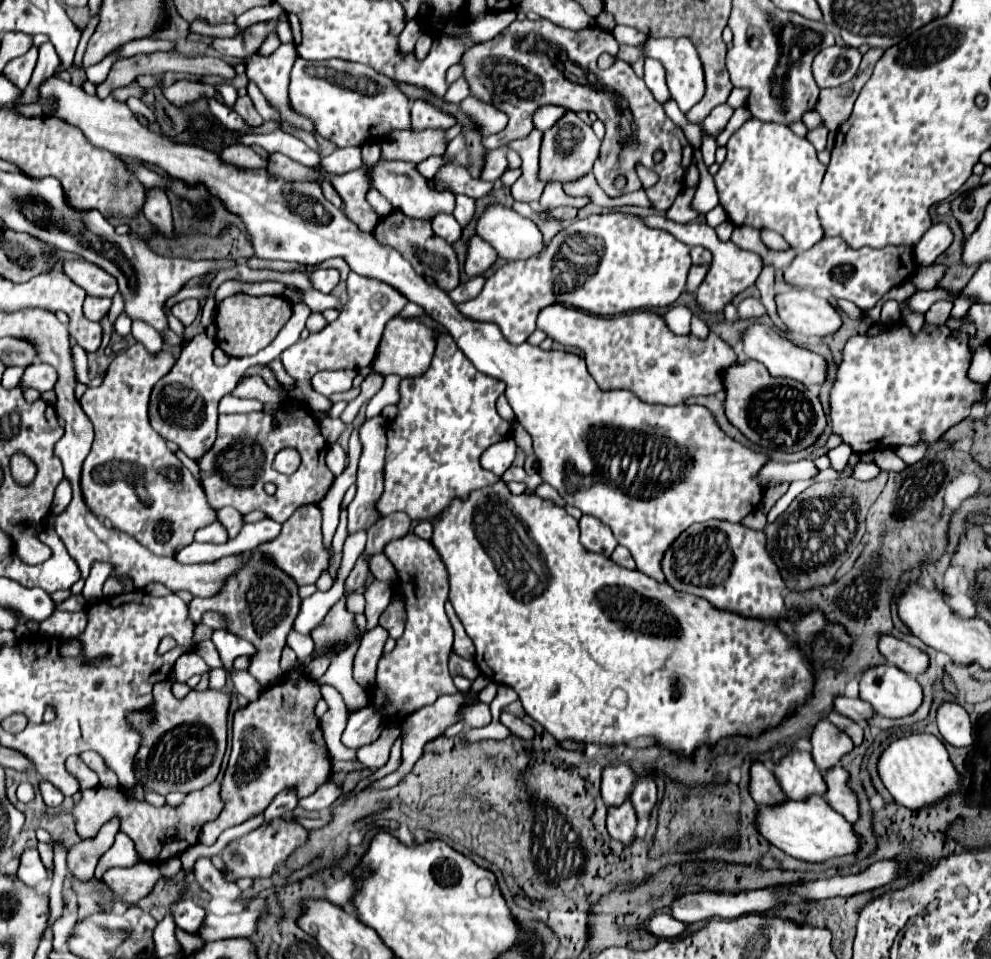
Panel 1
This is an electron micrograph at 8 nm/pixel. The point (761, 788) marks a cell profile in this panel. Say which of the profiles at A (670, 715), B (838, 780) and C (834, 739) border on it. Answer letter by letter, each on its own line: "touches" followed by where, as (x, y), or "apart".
A: apart
B: apart
C: apart

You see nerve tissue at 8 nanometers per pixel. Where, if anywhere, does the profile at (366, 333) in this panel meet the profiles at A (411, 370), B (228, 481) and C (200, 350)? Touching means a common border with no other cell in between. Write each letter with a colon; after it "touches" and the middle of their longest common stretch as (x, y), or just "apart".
A: touches (383, 330)
B: touches (304, 403)
C: touches (287, 347)

